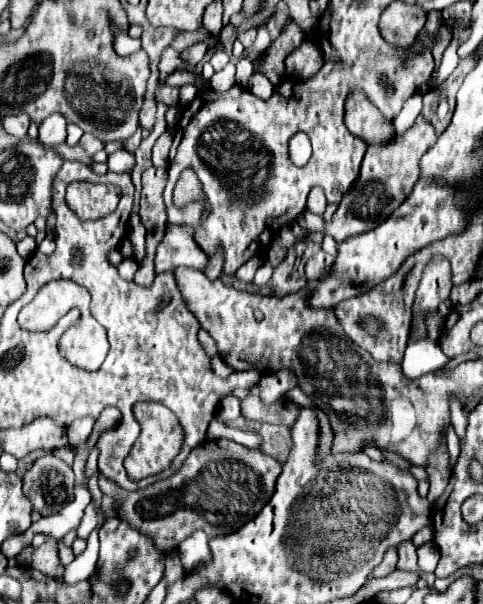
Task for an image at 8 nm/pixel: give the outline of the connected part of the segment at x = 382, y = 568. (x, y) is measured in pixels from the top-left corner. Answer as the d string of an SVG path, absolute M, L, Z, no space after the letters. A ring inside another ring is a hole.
M391 546L387 552L395 552L397 556L383 556L383 562L379 566L375 566L375 570L371 572L369 578L383 578L387 574L391 574L397 566L397 560L399 560L399 552L397 552L397 546Z

